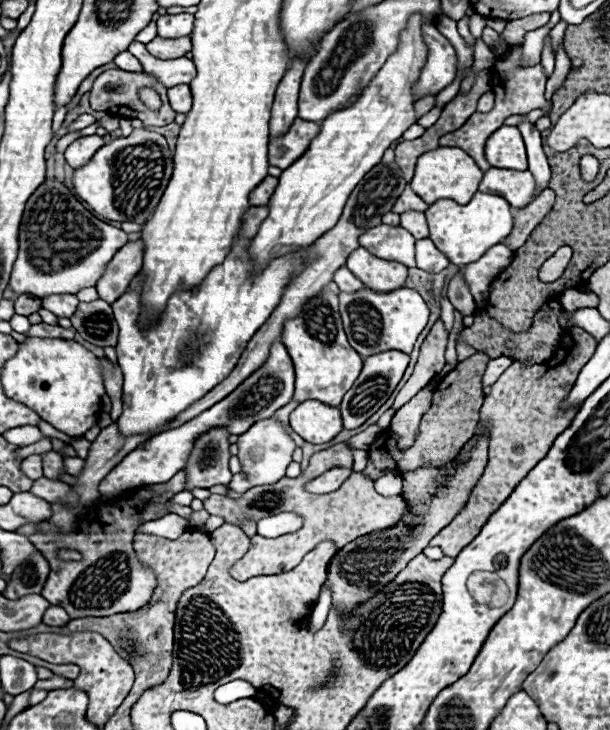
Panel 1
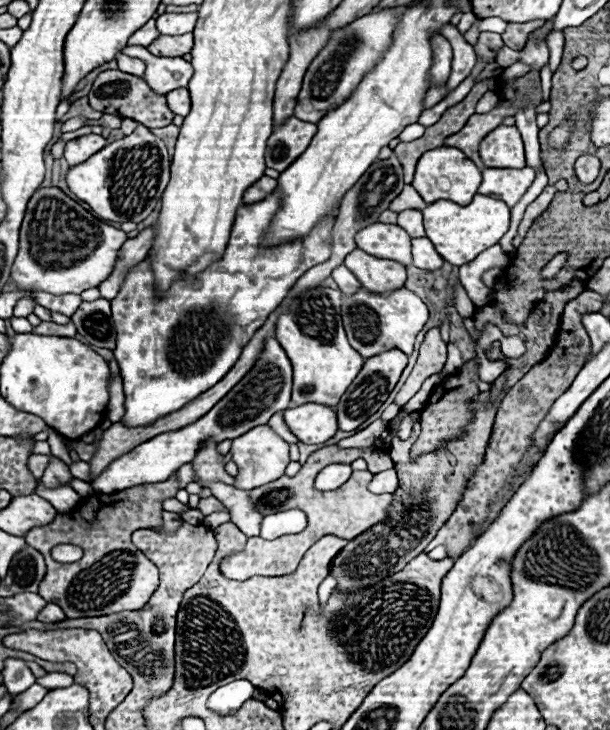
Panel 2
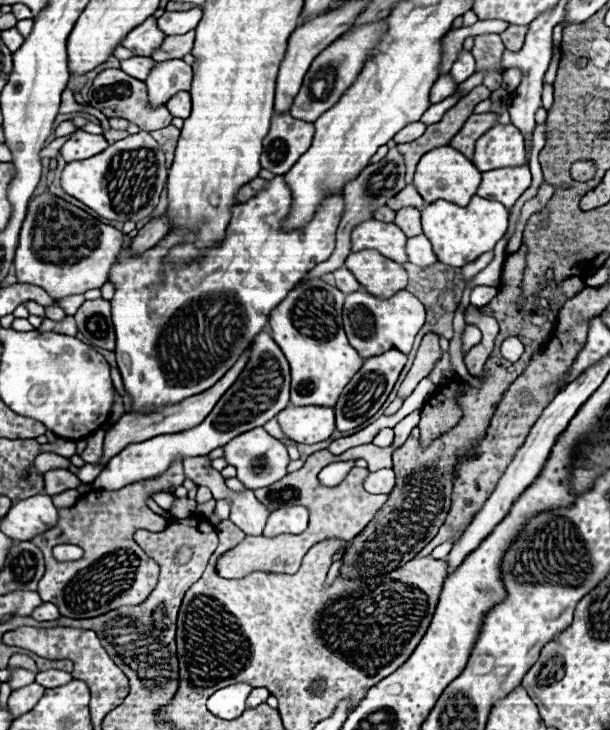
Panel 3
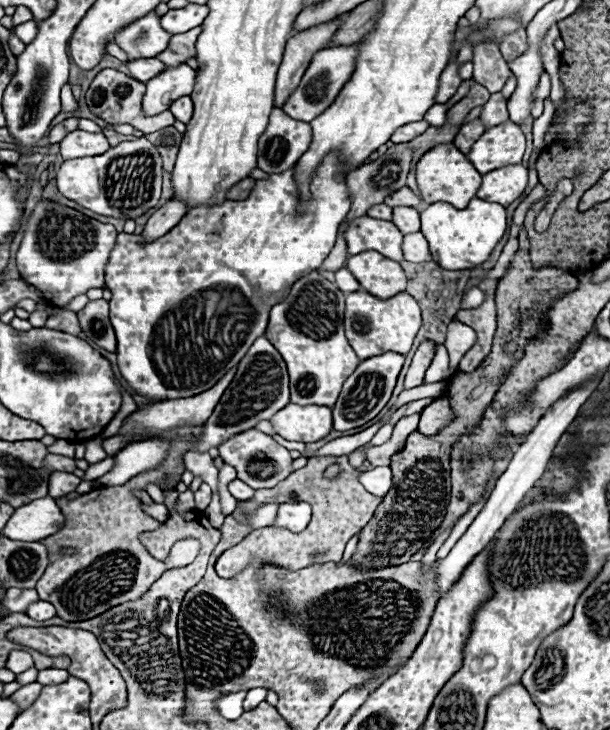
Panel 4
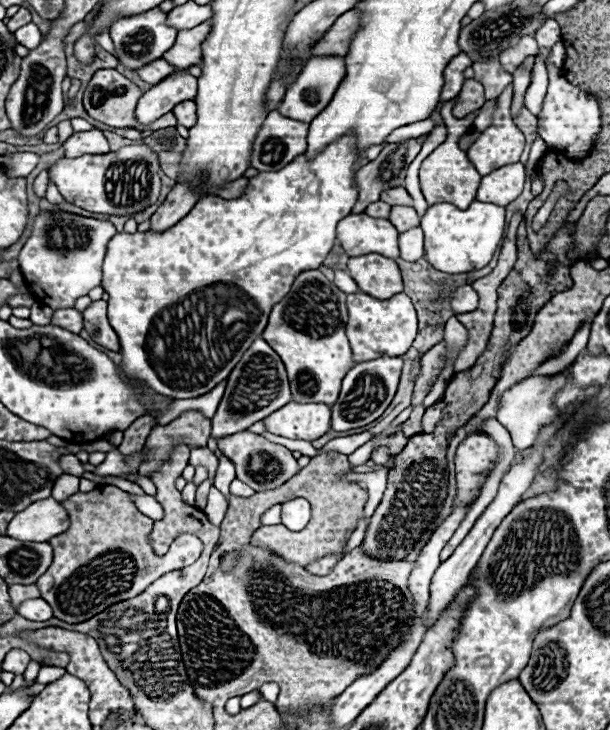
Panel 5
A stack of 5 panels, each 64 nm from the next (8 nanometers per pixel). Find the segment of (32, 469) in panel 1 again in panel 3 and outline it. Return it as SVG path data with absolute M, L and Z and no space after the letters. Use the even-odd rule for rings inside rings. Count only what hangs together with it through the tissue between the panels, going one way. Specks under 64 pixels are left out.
M44 452L44 454L40 454L38 460L36 460L36 468L38 468L40 472L48 472L48 470L56 470L56 468L68 470L68 468L70 468L70 460L64 458L64 456L52 454L52 452Z

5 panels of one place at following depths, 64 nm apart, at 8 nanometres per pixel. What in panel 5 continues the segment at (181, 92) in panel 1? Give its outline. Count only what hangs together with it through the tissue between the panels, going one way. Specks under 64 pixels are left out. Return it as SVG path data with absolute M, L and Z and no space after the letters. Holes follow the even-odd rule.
M180 102L178 106L174 106L172 112L180 126L192 128L196 124L196 104L194 102Z

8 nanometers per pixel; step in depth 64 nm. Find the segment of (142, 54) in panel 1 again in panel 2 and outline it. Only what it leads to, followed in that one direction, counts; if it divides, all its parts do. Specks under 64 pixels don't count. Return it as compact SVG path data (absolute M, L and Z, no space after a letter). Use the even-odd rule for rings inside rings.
M126 46L120 54L142 58L146 62L146 74L148 74L148 86L154 94L166 96L172 90L188 88L188 82L192 78L192 66L184 58L156 58L142 46Z

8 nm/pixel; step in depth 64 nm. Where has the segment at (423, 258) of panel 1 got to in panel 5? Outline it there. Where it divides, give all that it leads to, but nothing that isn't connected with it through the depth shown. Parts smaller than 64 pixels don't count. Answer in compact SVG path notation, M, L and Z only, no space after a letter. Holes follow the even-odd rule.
M416 226L412 230L406 230L398 236L398 246L400 246L400 258L408 262L416 262L424 258L424 238L422 238L422 228Z

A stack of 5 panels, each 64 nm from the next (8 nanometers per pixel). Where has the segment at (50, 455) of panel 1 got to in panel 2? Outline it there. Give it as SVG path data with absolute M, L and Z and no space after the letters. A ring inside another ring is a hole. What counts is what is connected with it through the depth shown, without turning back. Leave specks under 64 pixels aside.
M54 458L50 464L48 464L48 468L44 470L44 476L40 478L42 480L42 484L46 486L46 488L58 488L58 486L68 486L70 482L72 482L72 474L70 474L70 470L68 470L68 466L62 462L62 460L58 460L58 458Z

